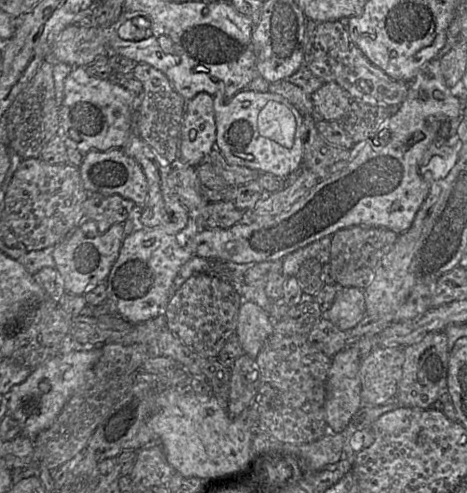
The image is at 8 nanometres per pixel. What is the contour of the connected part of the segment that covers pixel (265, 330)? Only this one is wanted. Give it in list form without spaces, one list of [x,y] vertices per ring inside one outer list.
[[[244,300],[239,308],[235,333],[244,353],[256,358],[264,343],[274,333],[274,321],[259,305]]]

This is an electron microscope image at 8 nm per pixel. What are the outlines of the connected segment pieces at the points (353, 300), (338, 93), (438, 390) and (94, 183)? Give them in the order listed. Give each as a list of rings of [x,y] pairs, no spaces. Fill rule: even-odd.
[[[339,287],[325,317],[339,329],[349,332],[366,313],[364,291],[357,287]]]
[[[325,82],[310,97],[318,119],[338,122],[352,100],[349,94],[335,82]]]
[[[430,332],[416,344],[403,348],[402,376],[394,397],[400,407],[429,409],[447,392],[448,345],[444,332]]]
[[[117,148],[108,151],[90,150],[86,153],[79,171],[84,188],[88,193],[117,194],[132,200],[139,209],[144,207],[148,194],[146,176],[139,163],[128,156],[122,149]]]

